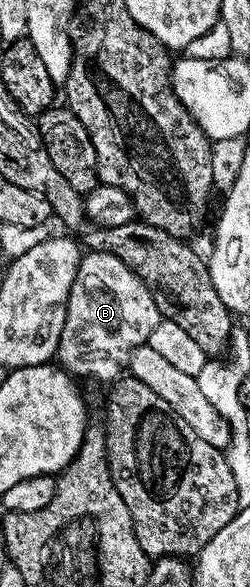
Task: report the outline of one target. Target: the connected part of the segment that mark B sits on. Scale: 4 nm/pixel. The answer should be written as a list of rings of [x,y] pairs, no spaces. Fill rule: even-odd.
[[[87,250],[78,263],[76,281],[72,281],[72,289],[68,293],[64,329],[58,342],[57,362],[63,371],[74,377],[83,375],[86,379],[117,380],[129,364],[130,353],[149,344],[152,329],[156,329],[156,325],[162,320],[154,294],[147,289],[145,281],[133,269],[124,265],[124,261],[112,257],[112,253]]]

